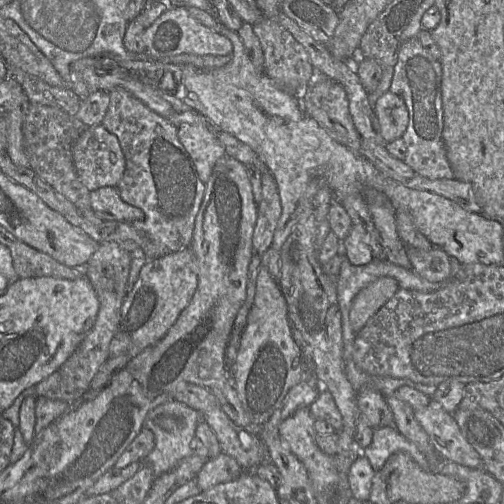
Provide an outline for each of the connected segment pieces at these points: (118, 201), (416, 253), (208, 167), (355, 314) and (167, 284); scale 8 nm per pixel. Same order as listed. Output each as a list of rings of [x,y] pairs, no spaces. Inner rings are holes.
[[[105,186],[91,191],[90,200],[94,213],[102,221],[133,223],[145,217],[141,209],[121,199],[116,187]]]
[[[406,246],[412,270],[430,283],[442,283],[450,278],[451,263],[449,256],[440,248],[432,247],[423,251]]]
[[[182,123],[177,126],[177,135],[205,184],[217,160],[226,155],[224,146],[211,128],[202,124]]]
[[[381,278],[364,288],[356,296],[349,315],[354,333],[358,334],[399,289],[393,278]]]
[[[190,247],[148,260],[122,304],[118,327],[109,345],[109,357],[127,354],[133,358],[161,340],[187,306],[197,279],[197,262]]]

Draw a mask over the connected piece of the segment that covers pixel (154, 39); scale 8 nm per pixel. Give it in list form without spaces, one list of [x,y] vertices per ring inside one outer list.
[[[170,6],[143,33],[145,54],[151,59],[164,59],[181,54],[223,56],[232,53],[231,41],[194,19],[188,7]]]

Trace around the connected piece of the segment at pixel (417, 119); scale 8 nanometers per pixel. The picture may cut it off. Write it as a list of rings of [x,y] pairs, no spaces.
[[[418,37],[401,43],[388,91],[403,98],[409,113],[409,123],[402,135],[407,153],[404,162],[419,175],[431,179],[453,179],[454,174],[446,156],[442,138],[442,66],[420,43]]]

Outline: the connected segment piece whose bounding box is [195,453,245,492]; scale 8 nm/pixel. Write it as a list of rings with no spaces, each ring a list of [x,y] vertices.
[[[221,453],[205,463],[195,480],[200,491],[204,492],[218,484],[234,481],[243,472],[245,471],[234,458]]]

